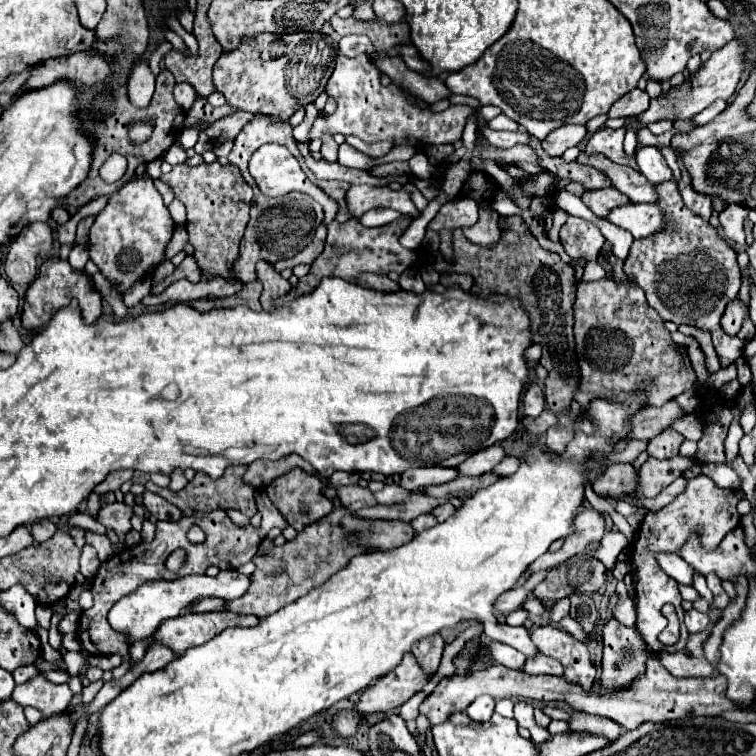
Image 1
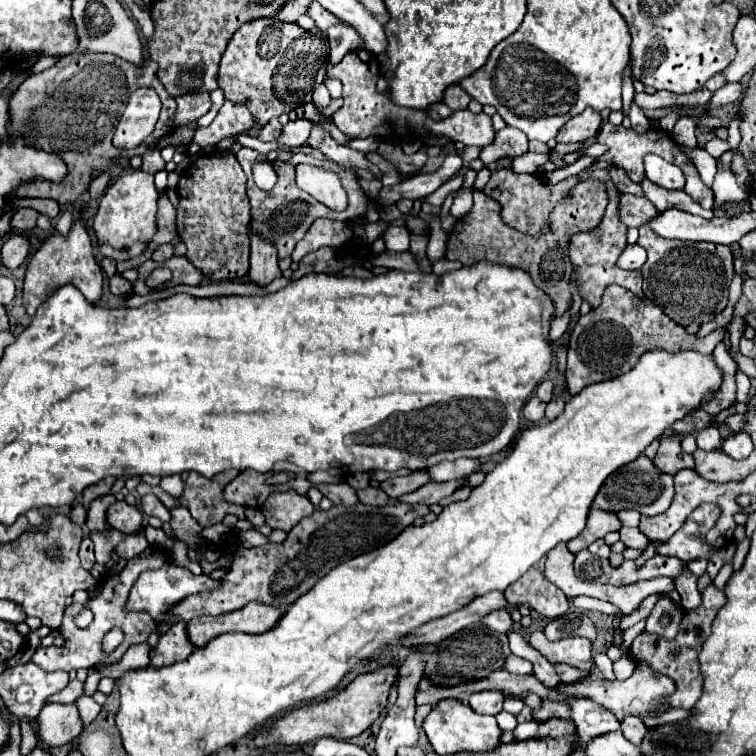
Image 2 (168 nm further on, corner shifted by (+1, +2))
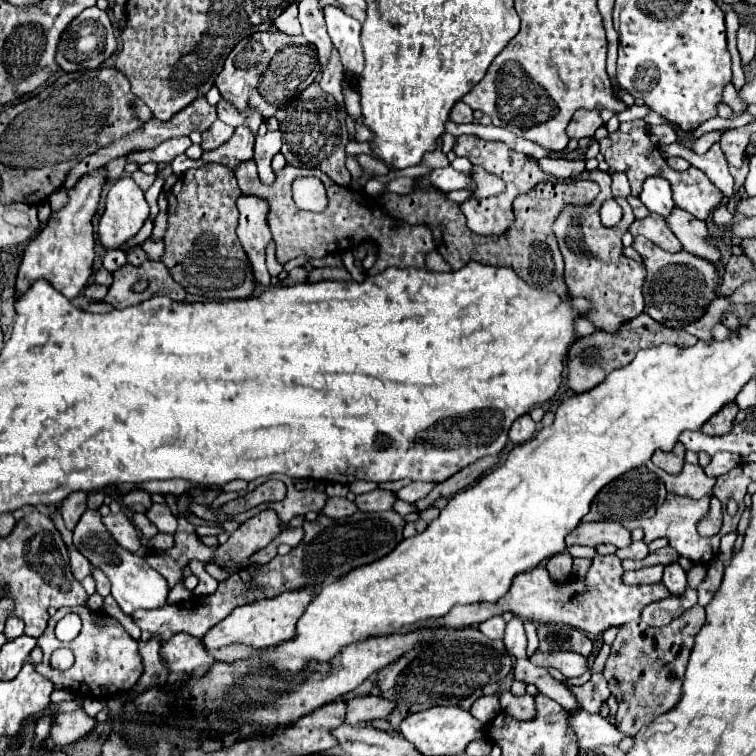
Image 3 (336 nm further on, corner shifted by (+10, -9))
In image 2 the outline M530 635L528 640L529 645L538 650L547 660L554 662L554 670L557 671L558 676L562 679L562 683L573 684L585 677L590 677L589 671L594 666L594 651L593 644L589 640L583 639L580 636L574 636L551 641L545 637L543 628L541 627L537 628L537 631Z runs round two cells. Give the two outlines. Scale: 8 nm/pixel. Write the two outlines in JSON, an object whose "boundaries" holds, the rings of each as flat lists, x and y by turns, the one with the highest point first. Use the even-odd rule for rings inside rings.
{"boundaries":[[[537,628,529,636,529,645,538,650,547,660,564,663,582,671,591,671,594,666,593,644,583,637,574,636,557,641,548,640,543,628]],[[554,662,554,670,557,671,558,676,562,679,562,683,573,684,585,677,590,677,589,671,582,671,564,663]]]}

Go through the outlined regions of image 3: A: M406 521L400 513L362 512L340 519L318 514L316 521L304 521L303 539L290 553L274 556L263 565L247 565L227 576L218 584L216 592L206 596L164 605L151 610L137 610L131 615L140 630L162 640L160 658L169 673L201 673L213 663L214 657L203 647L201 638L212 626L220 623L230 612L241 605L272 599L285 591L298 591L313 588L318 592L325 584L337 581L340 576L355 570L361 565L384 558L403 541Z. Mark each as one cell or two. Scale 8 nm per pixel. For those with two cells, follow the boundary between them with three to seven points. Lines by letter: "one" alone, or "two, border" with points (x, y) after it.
A: two, border (200, 638), (180, 631), (162, 642)

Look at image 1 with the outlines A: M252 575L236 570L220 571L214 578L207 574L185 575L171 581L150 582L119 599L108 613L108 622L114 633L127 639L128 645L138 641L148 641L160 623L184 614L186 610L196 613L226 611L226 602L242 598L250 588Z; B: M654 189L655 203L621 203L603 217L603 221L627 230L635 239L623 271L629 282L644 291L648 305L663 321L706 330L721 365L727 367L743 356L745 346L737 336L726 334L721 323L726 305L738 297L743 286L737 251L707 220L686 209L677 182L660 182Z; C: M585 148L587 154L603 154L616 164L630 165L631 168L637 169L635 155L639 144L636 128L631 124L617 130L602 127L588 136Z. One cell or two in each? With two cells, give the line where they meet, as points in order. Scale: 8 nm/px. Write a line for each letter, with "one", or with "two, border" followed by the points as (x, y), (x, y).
A: two, border (227, 600), (215, 596), (197, 598), (188, 609)
B: two, border (655, 203), (661, 211), (664, 225), (649, 234), (635, 239)
C: two, border (625, 127), (622, 149), (626, 154), (634, 157)

